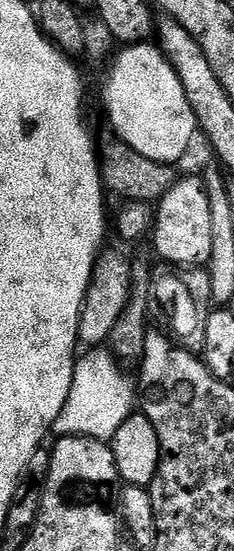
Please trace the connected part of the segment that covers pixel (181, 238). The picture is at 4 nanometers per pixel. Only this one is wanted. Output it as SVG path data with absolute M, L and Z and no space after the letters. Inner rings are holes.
M177 178L170 193L162 197L154 211L154 226L150 236L151 242L156 242L156 251L165 259L165 264L176 269L200 269L205 266L210 257L210 203L204 192L204 184L199 178Z

